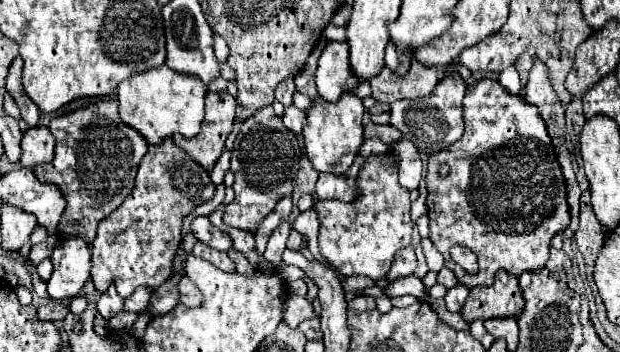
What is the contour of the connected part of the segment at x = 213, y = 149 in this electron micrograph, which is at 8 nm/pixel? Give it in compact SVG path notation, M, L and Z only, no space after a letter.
M208 92L206 94L206 116L202 130L194 138L182 138L174 134L174 144L182 148L194 162L204 170L212 170L222 154L224 140L232 132L236 98L230 92Z

